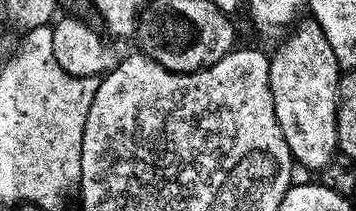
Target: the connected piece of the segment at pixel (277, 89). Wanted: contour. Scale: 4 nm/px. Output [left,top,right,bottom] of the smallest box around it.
[270,18,340,174]

